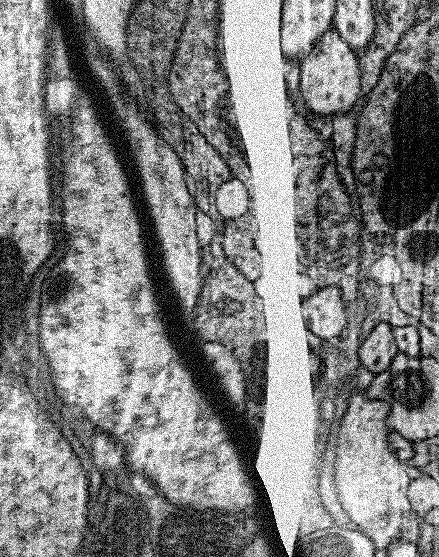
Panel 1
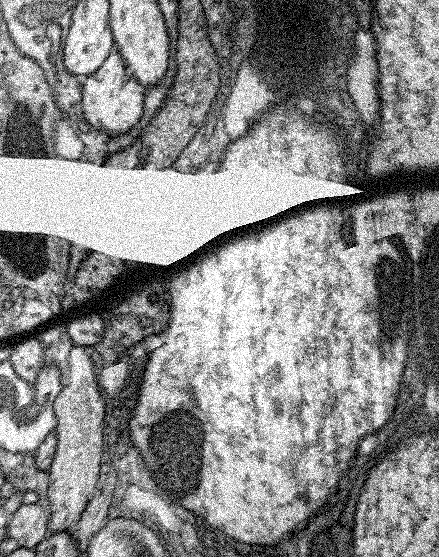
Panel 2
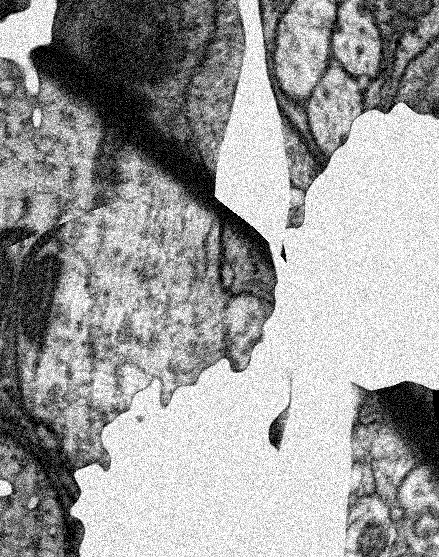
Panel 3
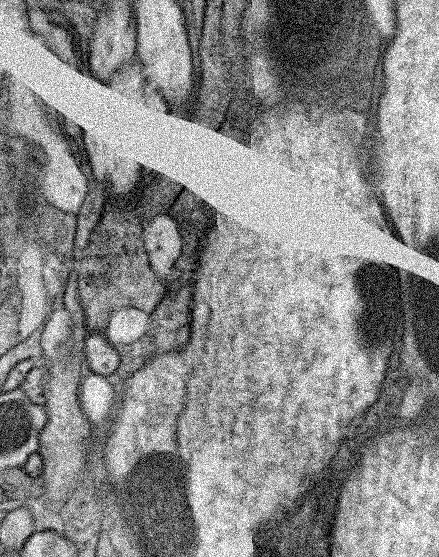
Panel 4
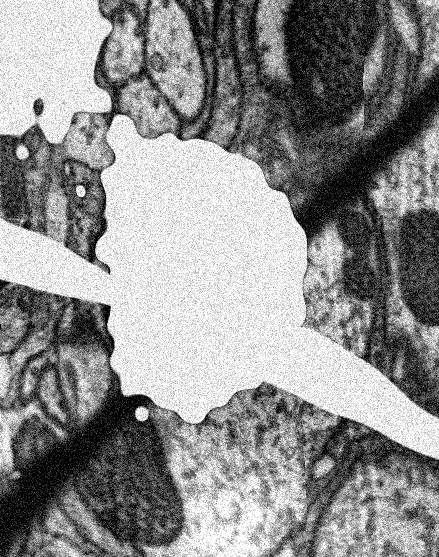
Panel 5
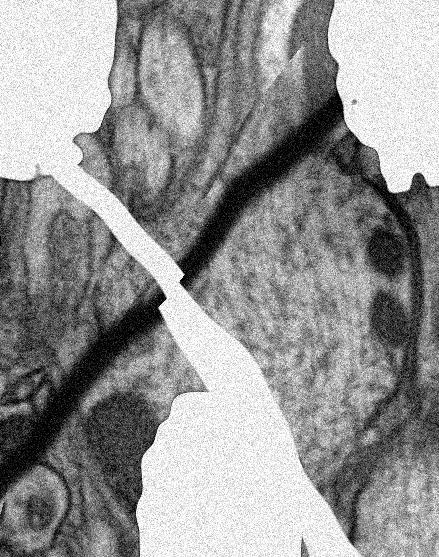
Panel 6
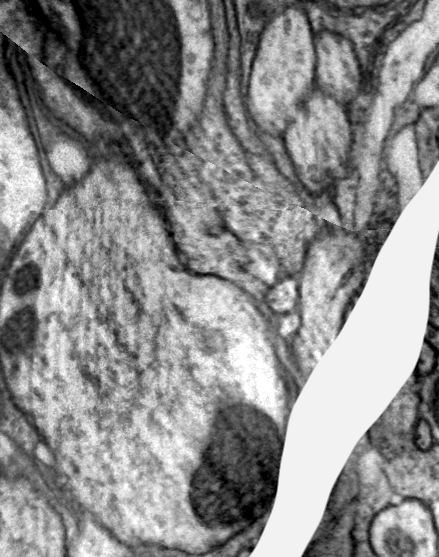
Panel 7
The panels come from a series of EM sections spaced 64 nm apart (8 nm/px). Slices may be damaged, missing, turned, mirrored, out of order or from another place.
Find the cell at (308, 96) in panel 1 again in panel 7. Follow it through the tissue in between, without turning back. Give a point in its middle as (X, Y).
(317, 145)

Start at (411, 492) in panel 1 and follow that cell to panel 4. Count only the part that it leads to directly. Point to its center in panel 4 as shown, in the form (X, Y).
(19, 526)

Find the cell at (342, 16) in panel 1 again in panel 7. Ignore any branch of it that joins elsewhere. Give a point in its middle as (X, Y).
(338, 75)

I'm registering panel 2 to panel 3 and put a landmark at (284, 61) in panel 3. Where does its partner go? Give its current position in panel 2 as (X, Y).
(160, 59)

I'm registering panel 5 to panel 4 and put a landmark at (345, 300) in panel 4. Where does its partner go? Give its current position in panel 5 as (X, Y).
(330, 244)

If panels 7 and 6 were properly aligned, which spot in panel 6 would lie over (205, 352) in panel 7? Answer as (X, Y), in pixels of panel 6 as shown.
(148, 349)

